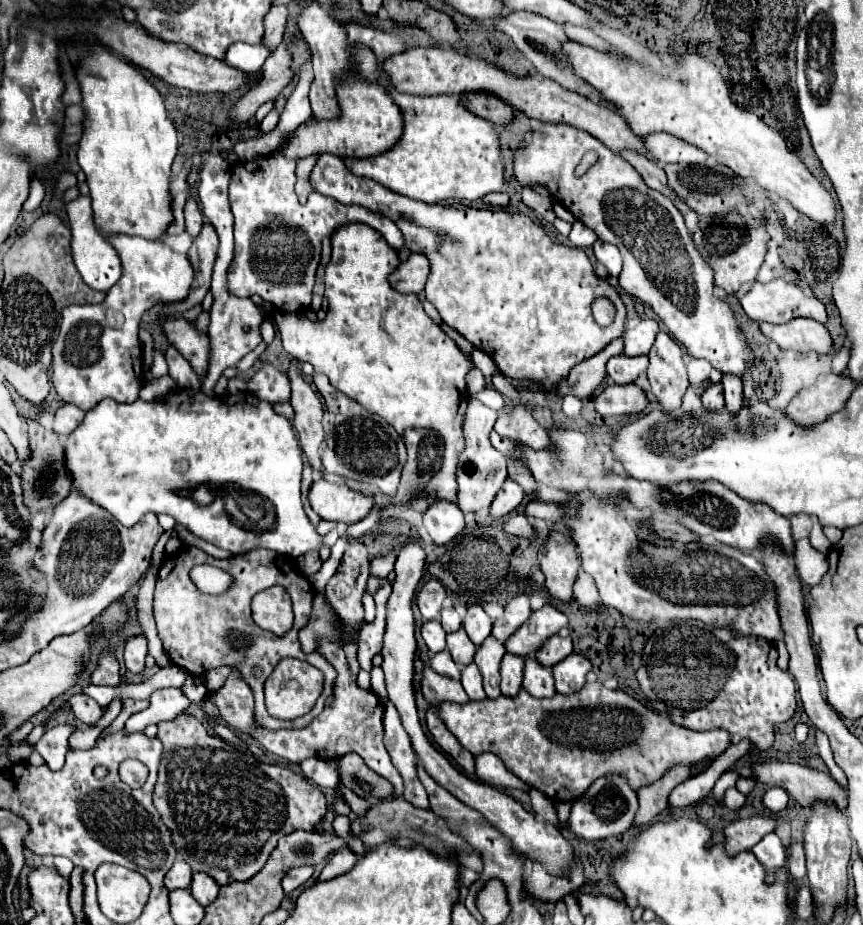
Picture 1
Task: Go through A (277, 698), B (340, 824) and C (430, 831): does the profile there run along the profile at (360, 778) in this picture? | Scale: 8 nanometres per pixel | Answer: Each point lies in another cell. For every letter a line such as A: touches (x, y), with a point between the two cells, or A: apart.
A: apart
B: apart
C: touches (381, 799)

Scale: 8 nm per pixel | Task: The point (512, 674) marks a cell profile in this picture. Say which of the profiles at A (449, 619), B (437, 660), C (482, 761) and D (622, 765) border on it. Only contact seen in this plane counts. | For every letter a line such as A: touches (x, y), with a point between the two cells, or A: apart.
A: apart
B: apart
C: apart
D: touches (511, 696)

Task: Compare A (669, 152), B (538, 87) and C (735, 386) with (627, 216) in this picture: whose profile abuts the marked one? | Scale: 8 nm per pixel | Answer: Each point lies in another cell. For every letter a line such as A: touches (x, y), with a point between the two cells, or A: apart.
A: apart
B: touches (583, 130)
C: touches (732, 373)

